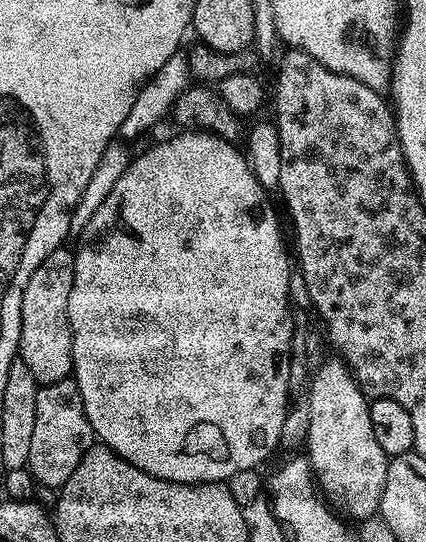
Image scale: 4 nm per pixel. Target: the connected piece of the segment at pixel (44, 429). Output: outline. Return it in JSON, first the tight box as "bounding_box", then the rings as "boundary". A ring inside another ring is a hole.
{"bounding_box":[28,378,96,490],"boundary":[[[73,378],[60,382],[41,385],[36,394],[36,427],[32,429],[32,446],[28,450],[28,467],[34,475],[35,481],[46,488],[60,490],[68,478],[72,478],[72,470],[80,466],[84,454],[96,443],[92,426],[88,422],[88,414],[84,414],[84,402],[78,389],[78,384]]]}

